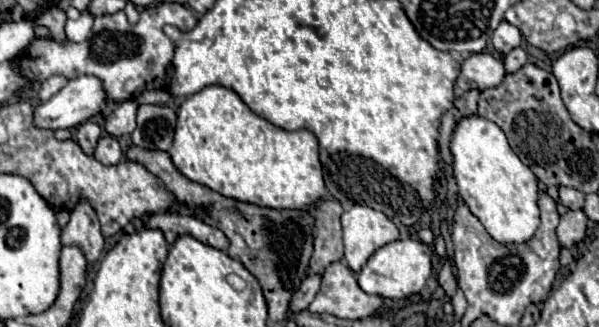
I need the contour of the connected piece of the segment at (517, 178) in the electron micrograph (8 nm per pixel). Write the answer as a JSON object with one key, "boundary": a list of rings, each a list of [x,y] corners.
{"boundary":[[[478,115],[458,121],[452,135],[454,155],[454,179],[460,189],[460,197],[468,205],[474,217],[480,219],[484,229],[498,243],[522,243],[534,237],[540,225],[538,209],[538,179],[510,149],[504,131]]]}

